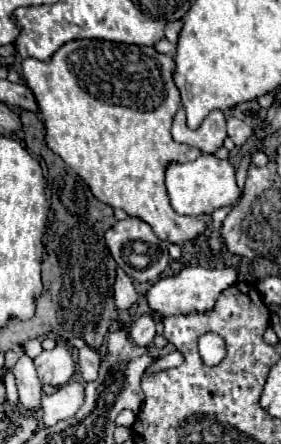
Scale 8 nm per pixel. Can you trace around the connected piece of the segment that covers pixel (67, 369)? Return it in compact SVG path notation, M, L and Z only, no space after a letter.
M55 346L53 350L43 350L35 358L35 368L41 384L51 384L59 388L71 380L75 372L75 362L65 346Z

